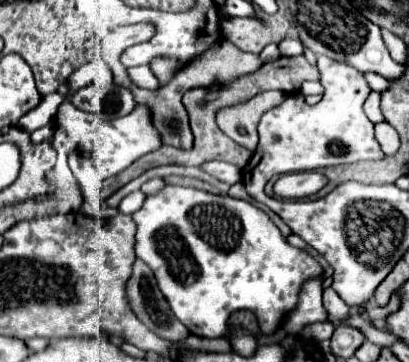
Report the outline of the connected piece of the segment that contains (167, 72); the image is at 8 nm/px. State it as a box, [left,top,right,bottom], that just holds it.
[151,58,179,86]

